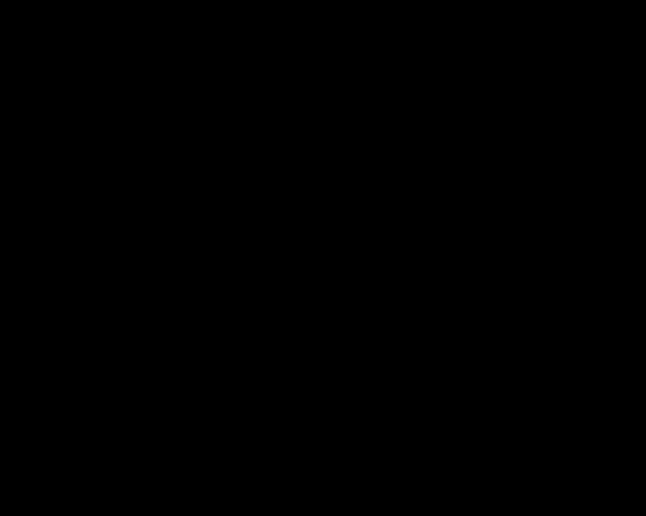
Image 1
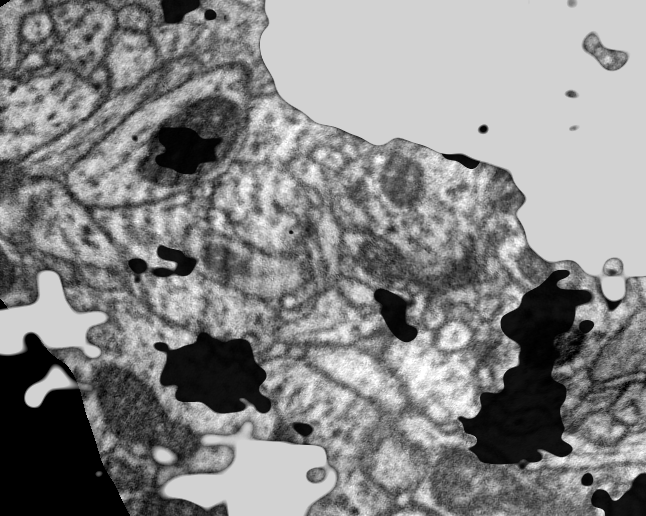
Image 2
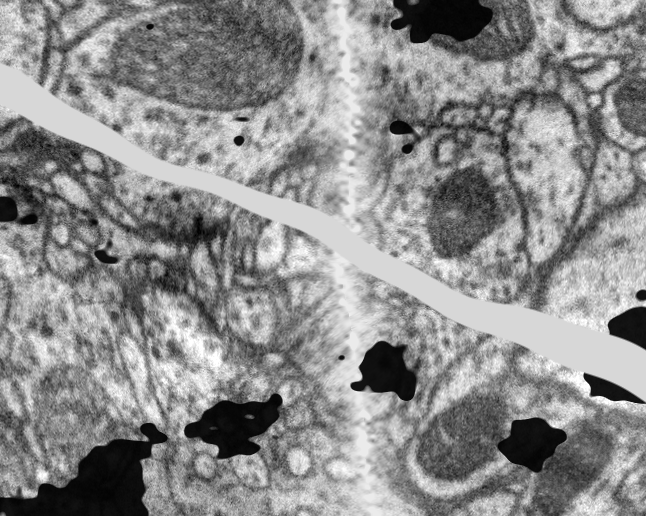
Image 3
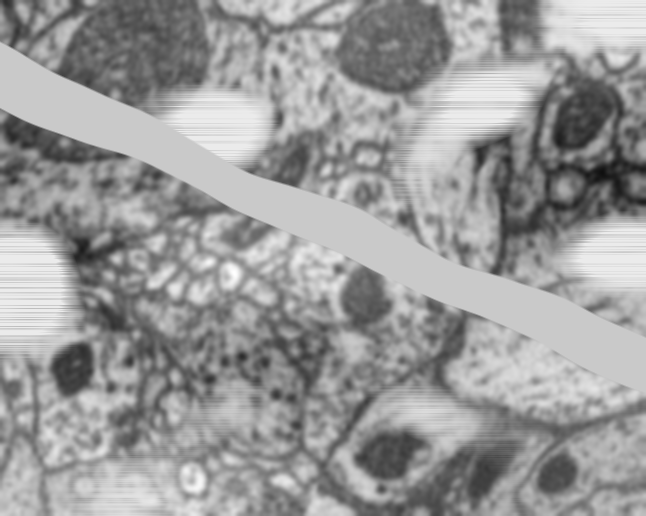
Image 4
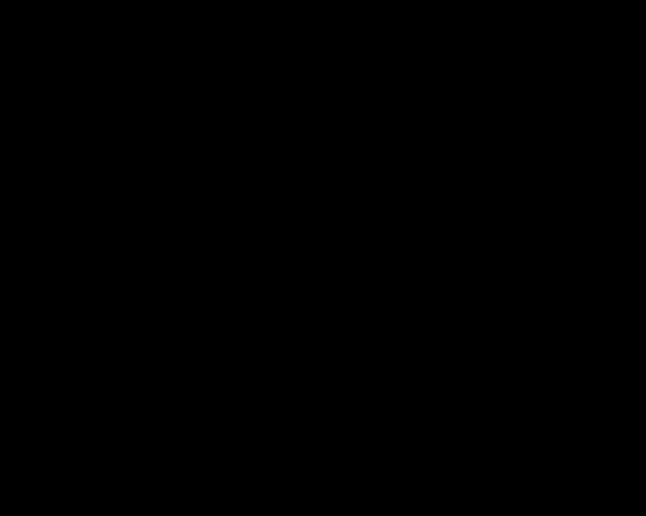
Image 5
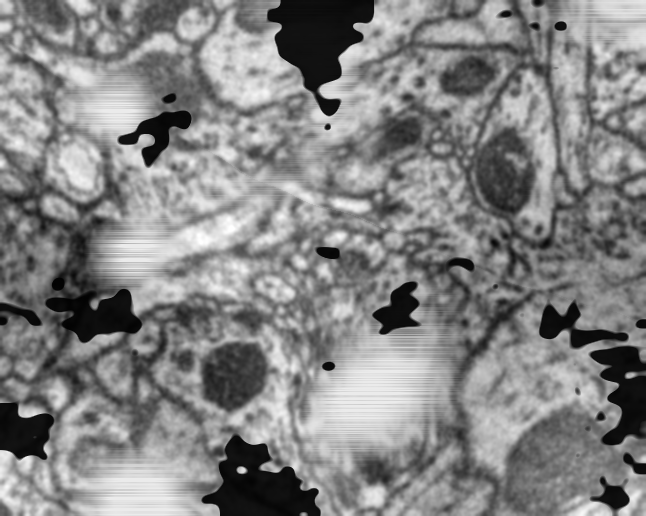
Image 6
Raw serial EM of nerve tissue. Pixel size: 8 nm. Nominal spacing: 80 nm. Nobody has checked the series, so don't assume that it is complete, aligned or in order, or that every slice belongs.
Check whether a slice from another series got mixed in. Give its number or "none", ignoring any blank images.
none

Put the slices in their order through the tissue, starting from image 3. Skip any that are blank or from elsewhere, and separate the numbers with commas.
3, 4, 6, 2

